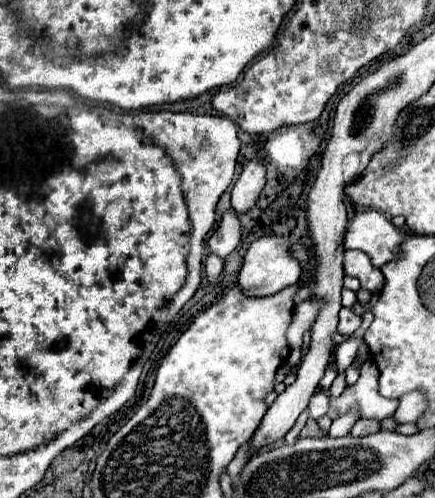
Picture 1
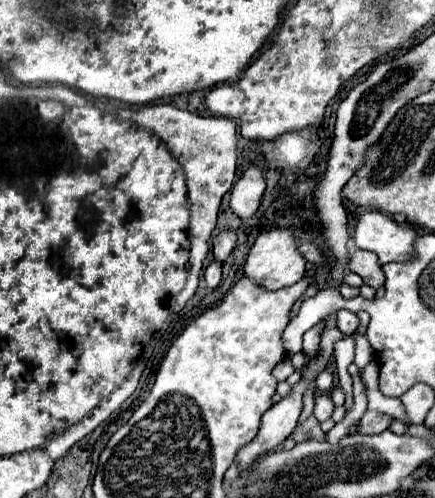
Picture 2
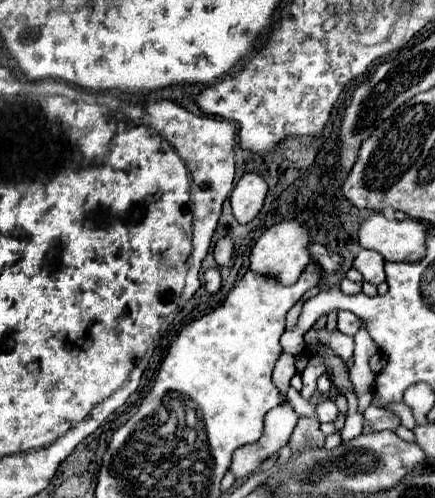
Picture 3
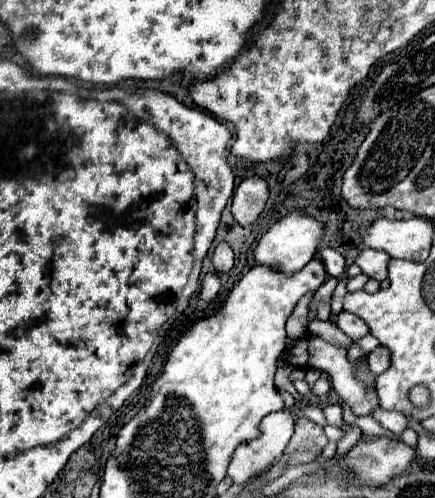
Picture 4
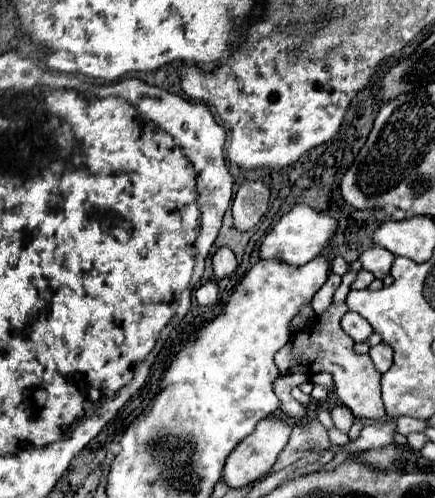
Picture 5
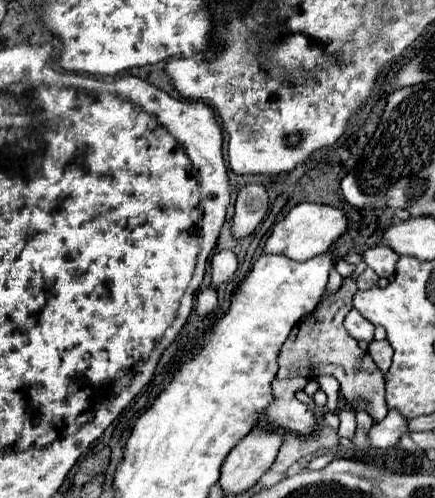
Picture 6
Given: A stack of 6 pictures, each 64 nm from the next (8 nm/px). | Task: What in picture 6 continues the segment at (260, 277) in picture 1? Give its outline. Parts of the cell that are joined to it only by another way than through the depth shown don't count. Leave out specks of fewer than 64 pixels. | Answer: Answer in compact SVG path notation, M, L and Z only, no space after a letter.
M298 204L294 206L280 222L272 226L272 232L264 244L264 254L284 254L290 260L306 262L330 248L330 244L344 234L348 228L348 220L342 210L322 204Z

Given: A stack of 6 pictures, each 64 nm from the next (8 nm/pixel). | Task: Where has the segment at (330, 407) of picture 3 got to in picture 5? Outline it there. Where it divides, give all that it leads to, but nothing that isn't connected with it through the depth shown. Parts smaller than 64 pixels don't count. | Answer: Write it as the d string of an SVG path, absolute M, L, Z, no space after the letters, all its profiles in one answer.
M334 406L334 408L330 410L330 416L332 416L334 426L336 426L340 432L348 432L350 426L354 424L354 416L352 416L352 412L350 412L346 406Z

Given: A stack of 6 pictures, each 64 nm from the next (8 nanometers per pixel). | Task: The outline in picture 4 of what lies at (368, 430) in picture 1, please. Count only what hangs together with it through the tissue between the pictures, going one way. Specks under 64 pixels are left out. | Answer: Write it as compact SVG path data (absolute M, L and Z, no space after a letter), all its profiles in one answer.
M374 408L372 414L370 414L376 422L382 424L382 428L390 430L392 434L400 436L404 428L408 428L408 422L404 418L402 412L396 412L396 410L384 410L384 408Z

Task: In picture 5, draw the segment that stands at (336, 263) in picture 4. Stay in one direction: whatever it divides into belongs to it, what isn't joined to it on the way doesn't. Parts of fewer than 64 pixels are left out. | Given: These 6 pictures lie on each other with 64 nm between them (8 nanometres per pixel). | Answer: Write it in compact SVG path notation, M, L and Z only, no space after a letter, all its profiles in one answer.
M338 254L330 256L330 272L338 274L338 276L344 276L344 274L348 272L348 264L346 264L346 260L344 260L342 256L338 256Z

